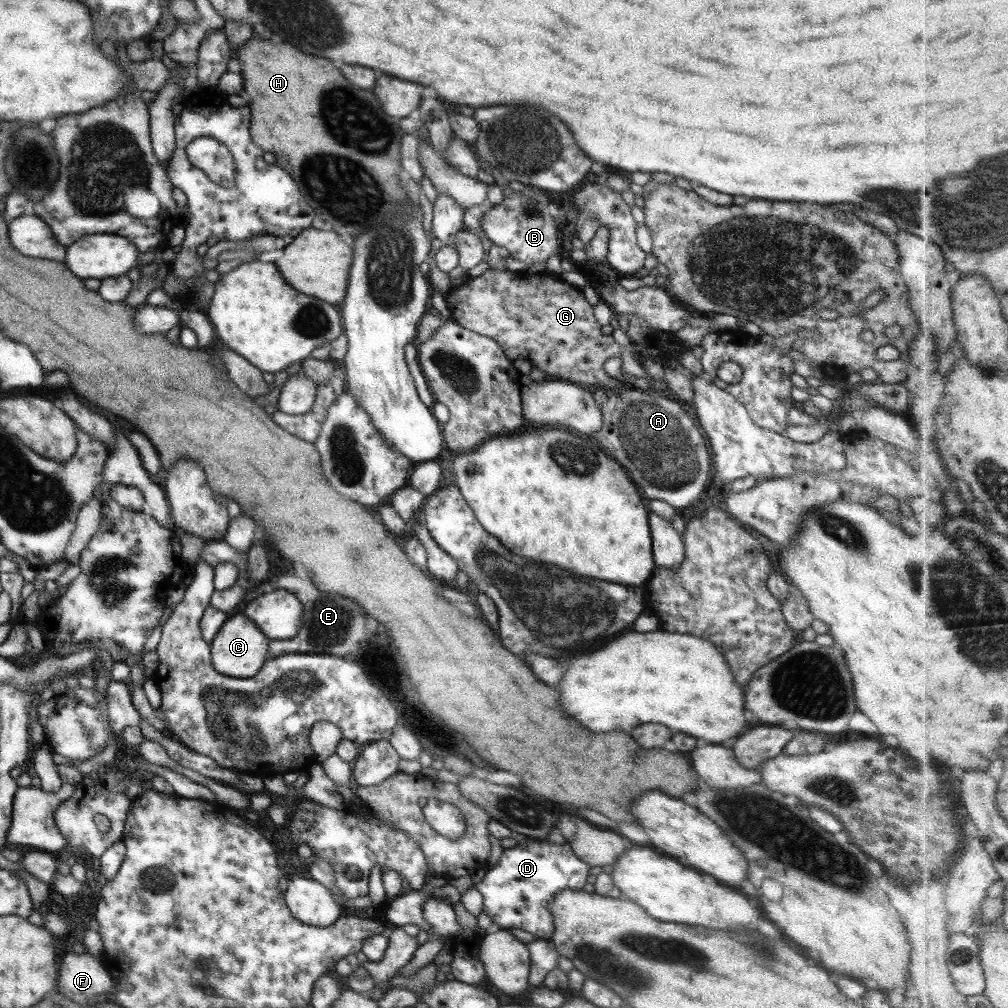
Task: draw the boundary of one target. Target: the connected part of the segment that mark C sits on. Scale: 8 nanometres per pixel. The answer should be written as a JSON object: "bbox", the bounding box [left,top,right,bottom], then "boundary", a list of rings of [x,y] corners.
{"bbox":[210,614,269,679],"boundary":[[[243,614],[227,618],[210,642],[210,663],[219,673],[231,678],[246,679],[255,676],[267,656],[269,640]]]}

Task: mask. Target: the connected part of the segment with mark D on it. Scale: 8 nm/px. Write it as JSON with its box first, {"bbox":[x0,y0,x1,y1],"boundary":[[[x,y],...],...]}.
{"bbox":[474,840,587,939],"boundary":[[[521,840],[514,847],[502,849],[497,864],[475,878],[474,887],[481,893],[483,912],[494,922],[494,928],[519,929],[531,933],[537,939],[548,939],[554,931],[553,917],[549,907],[554,894],[565,888],[580,890],[586,883],[587,866],[579,860],[567,844],[555,845],[547,841]]]}

